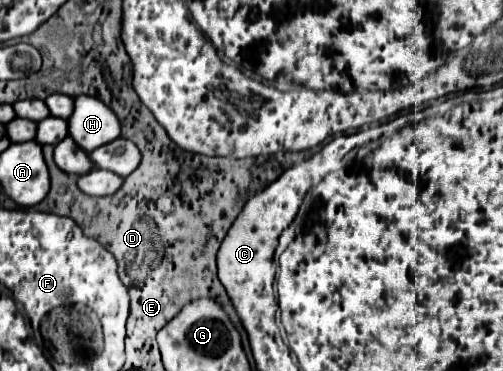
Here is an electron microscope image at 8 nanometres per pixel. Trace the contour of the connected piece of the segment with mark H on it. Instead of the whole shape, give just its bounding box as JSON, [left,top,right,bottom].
[69,96,121,152]

